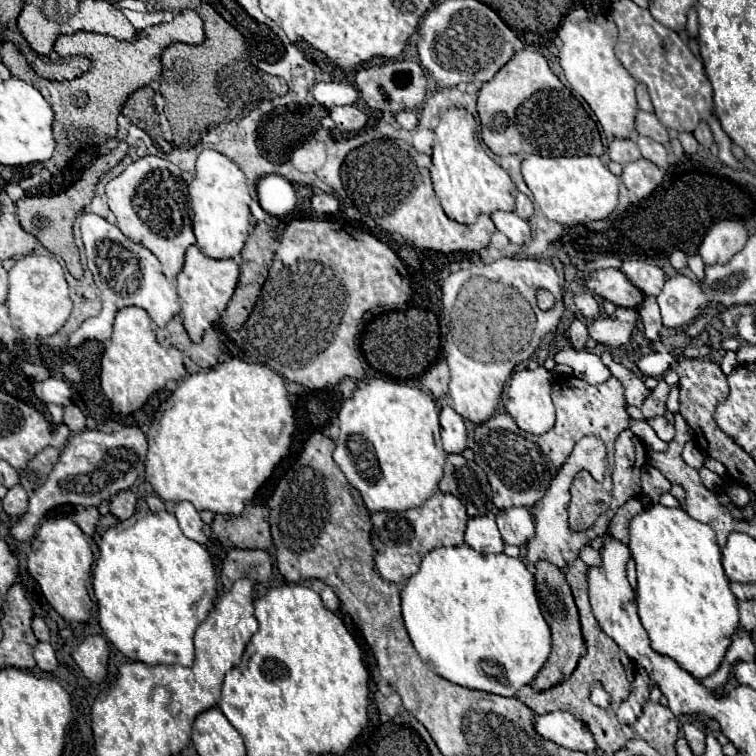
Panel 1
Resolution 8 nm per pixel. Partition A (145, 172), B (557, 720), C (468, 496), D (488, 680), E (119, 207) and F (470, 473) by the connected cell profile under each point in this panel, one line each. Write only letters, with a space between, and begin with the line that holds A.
A E
B
C F
D

